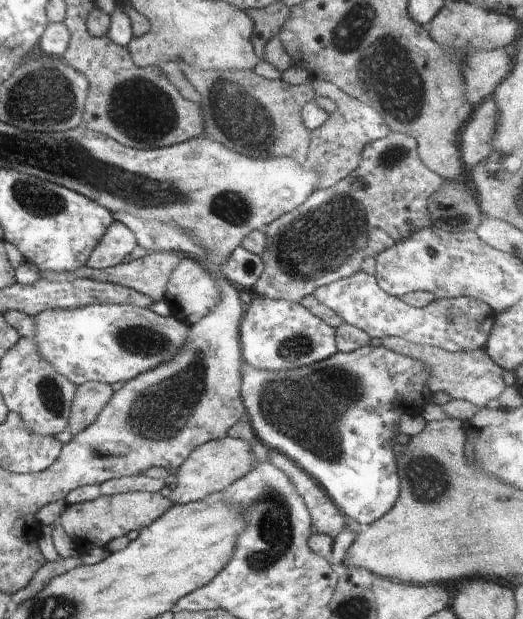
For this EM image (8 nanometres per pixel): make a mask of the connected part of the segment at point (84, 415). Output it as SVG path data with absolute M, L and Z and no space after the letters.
M87 381L78 385L69 410L67 432L75 436L97 420L97 416L113 396L114 390L111 386L112 384L99 381Z

